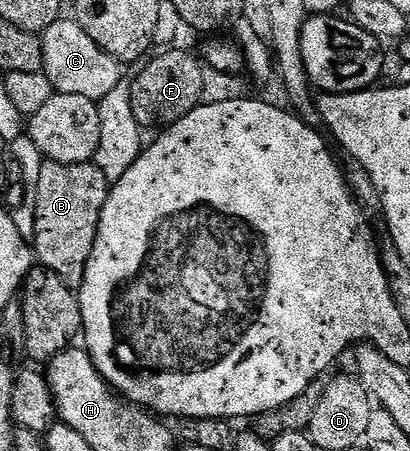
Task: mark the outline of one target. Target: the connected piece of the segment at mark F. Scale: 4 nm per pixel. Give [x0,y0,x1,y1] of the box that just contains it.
[132,47,205,131]

